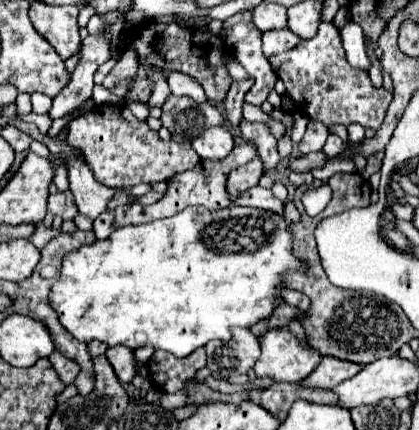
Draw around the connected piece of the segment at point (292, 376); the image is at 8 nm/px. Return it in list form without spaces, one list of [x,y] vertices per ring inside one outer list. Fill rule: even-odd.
[[[270,329],[266,337],[260,337],[260,347],[262,355],[254,371],[274,383],[302,383],[322,359],[318,351],[304,349],[290,329]]]

